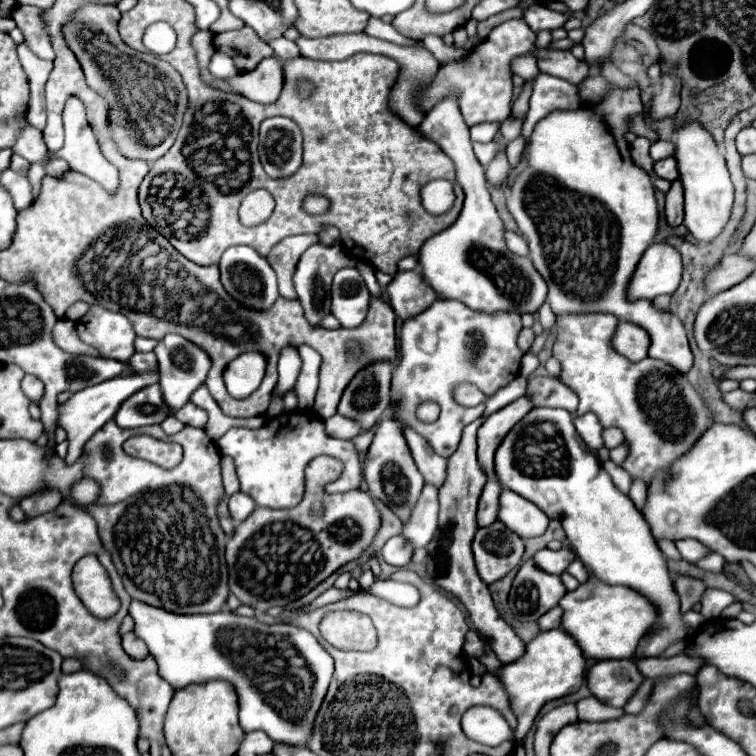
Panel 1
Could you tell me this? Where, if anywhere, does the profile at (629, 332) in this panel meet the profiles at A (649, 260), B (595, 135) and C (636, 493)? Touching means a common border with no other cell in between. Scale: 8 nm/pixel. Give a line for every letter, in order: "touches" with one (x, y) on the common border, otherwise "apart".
A: apart
B: touches (643, 329)
C: apart

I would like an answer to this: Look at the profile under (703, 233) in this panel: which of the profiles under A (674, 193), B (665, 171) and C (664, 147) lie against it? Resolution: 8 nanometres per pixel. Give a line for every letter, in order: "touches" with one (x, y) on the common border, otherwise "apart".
A: touches (683, 199)
B: touches (676, 167)
C: touches (674, 146)

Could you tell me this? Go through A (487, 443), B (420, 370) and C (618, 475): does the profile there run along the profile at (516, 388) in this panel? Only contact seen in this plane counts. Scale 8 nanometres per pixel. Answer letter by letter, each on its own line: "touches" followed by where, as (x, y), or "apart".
A: touches (505, 405)
B: touches (502, 387)
C: apart

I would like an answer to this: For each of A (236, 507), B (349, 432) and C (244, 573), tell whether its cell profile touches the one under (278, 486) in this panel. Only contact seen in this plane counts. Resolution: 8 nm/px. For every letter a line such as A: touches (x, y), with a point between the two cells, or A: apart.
A: touches (250, 496)
B: touches (332, 435)
C: touches (325, 487)

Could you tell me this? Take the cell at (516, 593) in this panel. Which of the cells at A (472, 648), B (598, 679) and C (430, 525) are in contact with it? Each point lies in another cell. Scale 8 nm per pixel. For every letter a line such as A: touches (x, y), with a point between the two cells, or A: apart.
A: apart
B: apart
C: apart

